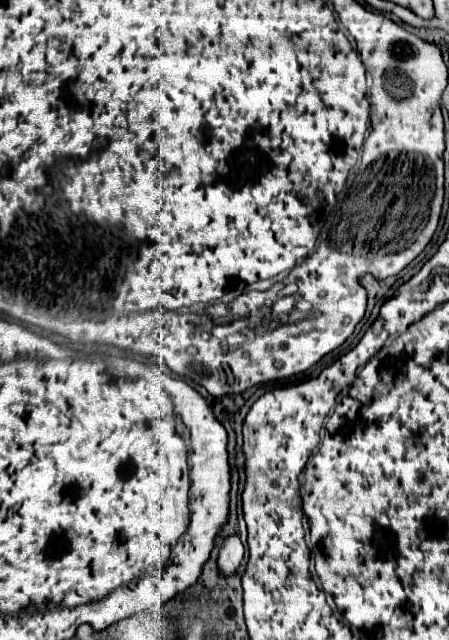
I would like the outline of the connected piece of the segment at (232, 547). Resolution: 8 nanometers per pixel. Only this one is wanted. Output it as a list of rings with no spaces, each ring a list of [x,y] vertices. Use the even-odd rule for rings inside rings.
[[[238,533],[226,535],[224,547],[220,549],[220,555],[218,555],[218,567],[220,567],[222,575],[234,573],[242,561],[242,555],[244,555],[244,547],[240,543],[240,535]]]

